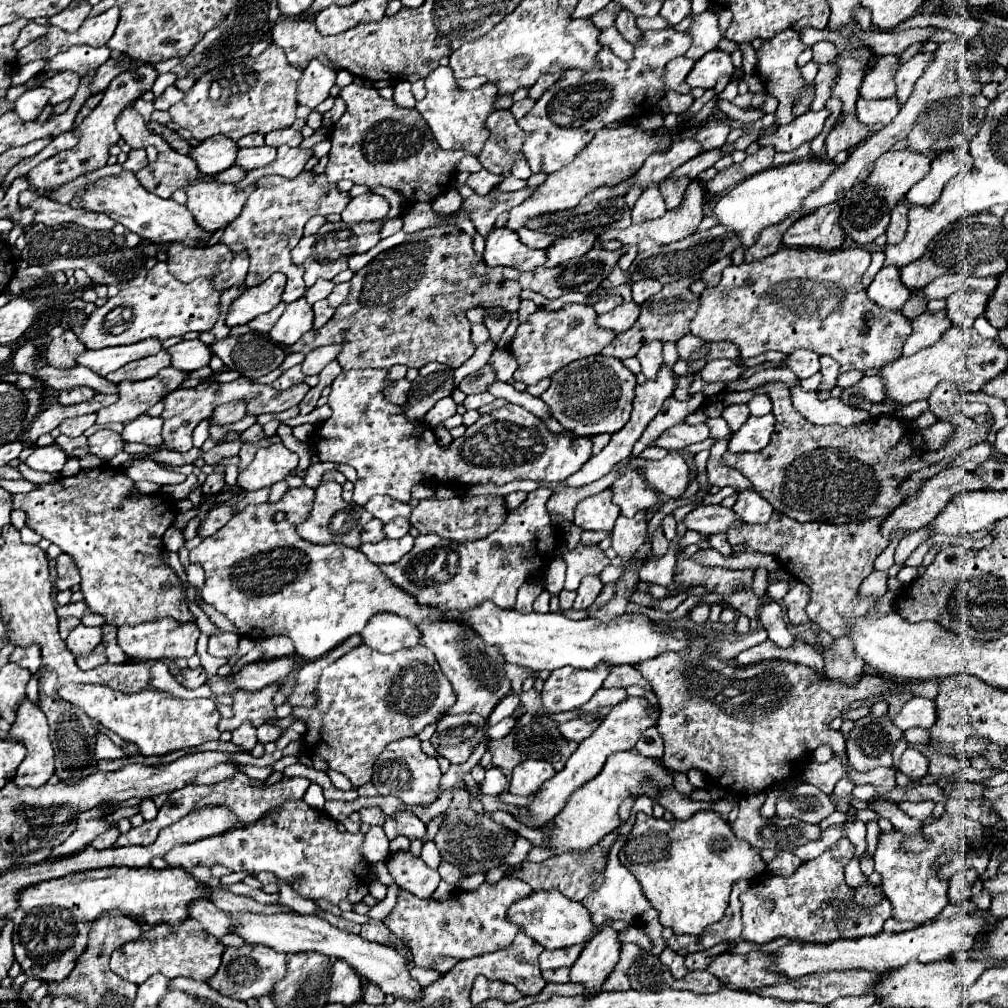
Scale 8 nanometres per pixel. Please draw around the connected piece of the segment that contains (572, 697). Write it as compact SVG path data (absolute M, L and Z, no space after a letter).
M597 665L597 669L555 669L545 681L541 693L543 713L539 715L561 713L581 707L595 695L597 689L601 689L605 677L609 675L609 669L609 665Z

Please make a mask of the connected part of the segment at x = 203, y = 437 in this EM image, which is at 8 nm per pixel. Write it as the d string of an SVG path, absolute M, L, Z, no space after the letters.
M202 421L193 432L193 445L196 448L201 448L203 443L209 438L209 422Z

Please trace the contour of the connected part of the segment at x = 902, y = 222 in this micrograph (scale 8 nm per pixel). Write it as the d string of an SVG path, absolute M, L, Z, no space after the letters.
M901 201L899 205L893 207L891 223L889 223L887 233L885 233L889 245L901 243L901 239L905 237L905 231L907 231L907 211L909 211L909 205L905 201Z

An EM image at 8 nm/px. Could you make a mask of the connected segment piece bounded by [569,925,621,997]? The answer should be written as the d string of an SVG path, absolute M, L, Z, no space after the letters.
M609 925L587 943L569 973L571 983L583 985L583 997L593 997L601 991L601 985L619 961L619 949L617 931Z

